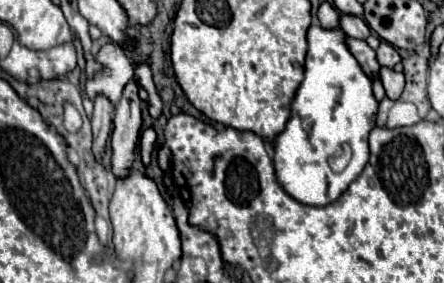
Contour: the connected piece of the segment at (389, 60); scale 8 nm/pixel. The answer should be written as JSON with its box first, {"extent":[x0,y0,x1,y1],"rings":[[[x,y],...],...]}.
{"extent":[376,41,400,67],"rings":[[[382,41],[380,47],[376,49],[376,59],[378,59],[378,63],[382,67],[394,67],[400,61],[400,55],[398,55],[398,51],[390,43]]]}

